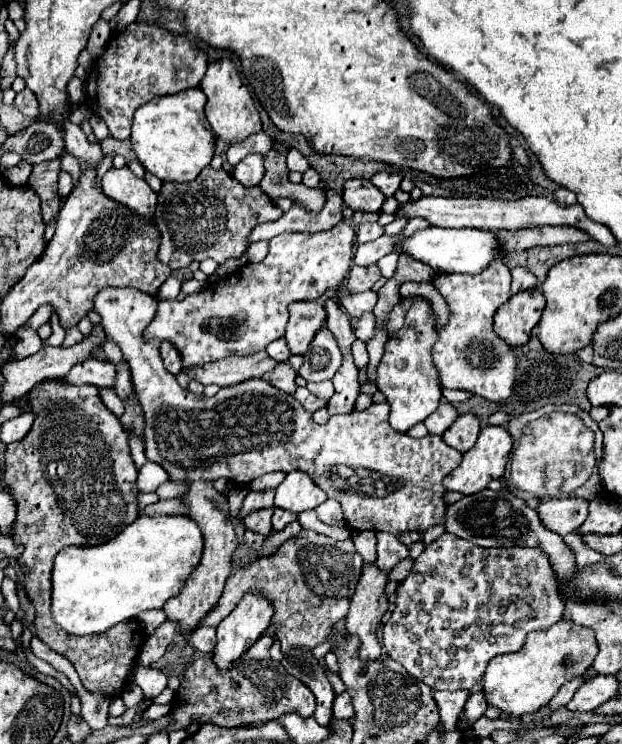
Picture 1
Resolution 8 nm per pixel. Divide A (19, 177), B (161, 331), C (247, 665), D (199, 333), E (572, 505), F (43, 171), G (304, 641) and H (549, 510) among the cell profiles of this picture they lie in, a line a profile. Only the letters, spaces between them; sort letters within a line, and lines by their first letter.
A
B D
C
E H
F
G

